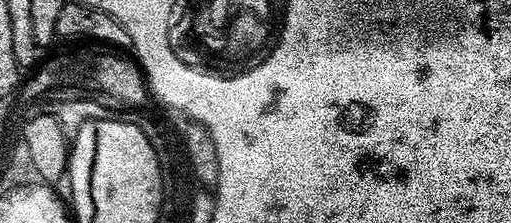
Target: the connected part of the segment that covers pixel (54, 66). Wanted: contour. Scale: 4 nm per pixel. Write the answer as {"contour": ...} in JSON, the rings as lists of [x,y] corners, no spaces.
{"contour":[[[79,45],[76,51],[63,51],[60,55],[55,55],[52,59],[44,58],[30,72],[31,75],[22,84],[23,95],[27,99],[43,99],[39,101],[93,101],[97,105],[106,107],[111,113],[127,113],[123,111],[135,111],[138,107],[143,107],[149,100],[149,88],[147,86],[147,76],[143,73],[143,68],[139,66],[134,58],[120,53],[106,45]]]}

